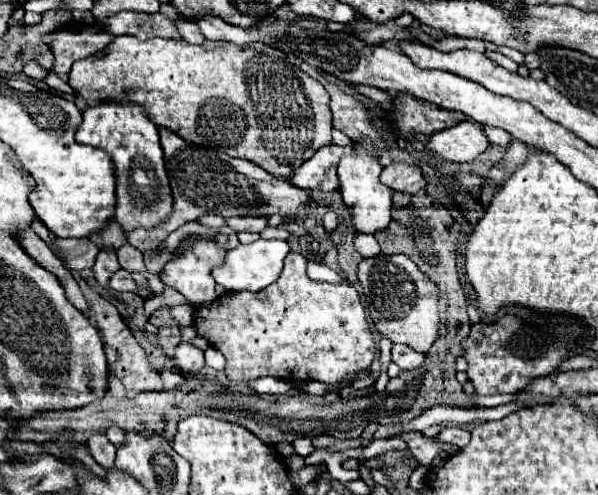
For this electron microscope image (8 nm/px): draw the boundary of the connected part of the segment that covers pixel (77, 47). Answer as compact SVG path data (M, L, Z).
M82 24L76 30L54 30L42 40L56 58L52 70L58 76L66 76L76 60L102 52L114 40L114 36L108 32L100 32L96 26Z

